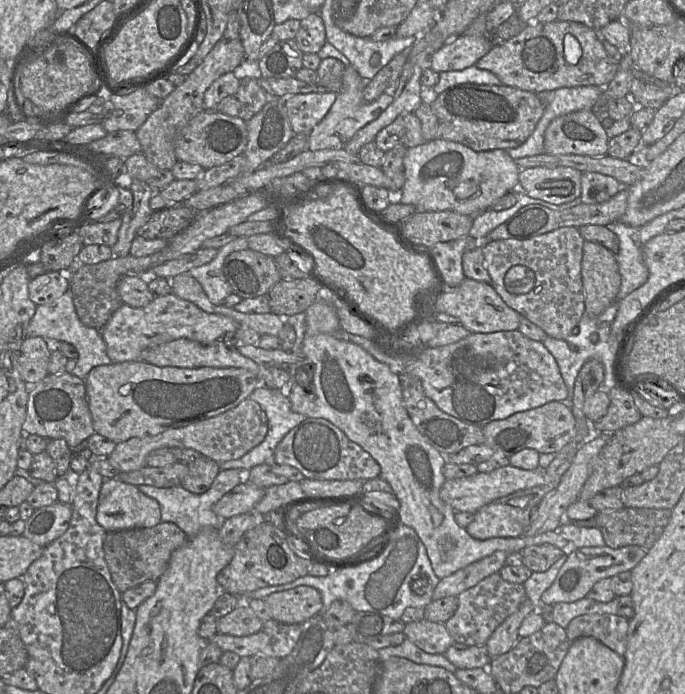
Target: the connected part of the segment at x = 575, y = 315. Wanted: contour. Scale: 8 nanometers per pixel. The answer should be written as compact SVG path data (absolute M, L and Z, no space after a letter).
M577 227L555 229L529 239L482 242L485 268L502 300L556 339L572 334L585 312L581 264L584 239Z

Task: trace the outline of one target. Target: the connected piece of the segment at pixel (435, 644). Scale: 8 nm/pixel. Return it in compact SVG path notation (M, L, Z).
M427 619L405 624L403 633L428 654L444 654L454 644L445 623L435 623Z

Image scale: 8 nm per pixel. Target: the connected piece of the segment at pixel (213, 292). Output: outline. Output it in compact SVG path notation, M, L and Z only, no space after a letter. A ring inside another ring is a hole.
M237 237L234 241L221 247L216 257L209 263L192 268L188 273L202 286L209 301L214 305L222 305L223 300L233 293L232 287L227 281L223 265L226 257L232 252L248 248L247 237Z

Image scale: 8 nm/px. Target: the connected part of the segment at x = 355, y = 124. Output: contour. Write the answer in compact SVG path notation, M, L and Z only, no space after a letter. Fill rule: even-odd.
M347 66L342 77L342 87L326 116L308 134L309 150L342 149L358 130L377 119L393 102L393 96L381 94L376 100L366 103L362 92L367 81L352 67Z

